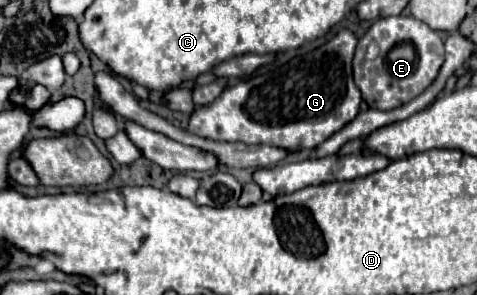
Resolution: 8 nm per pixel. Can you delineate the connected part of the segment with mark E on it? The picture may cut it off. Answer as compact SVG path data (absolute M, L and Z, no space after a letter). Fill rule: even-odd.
M389 16L377 20L359 40L353 58L353 78L363 100L377 110L391 110L419 96L437 78L443 66L443 40L425 22L413 16Z

